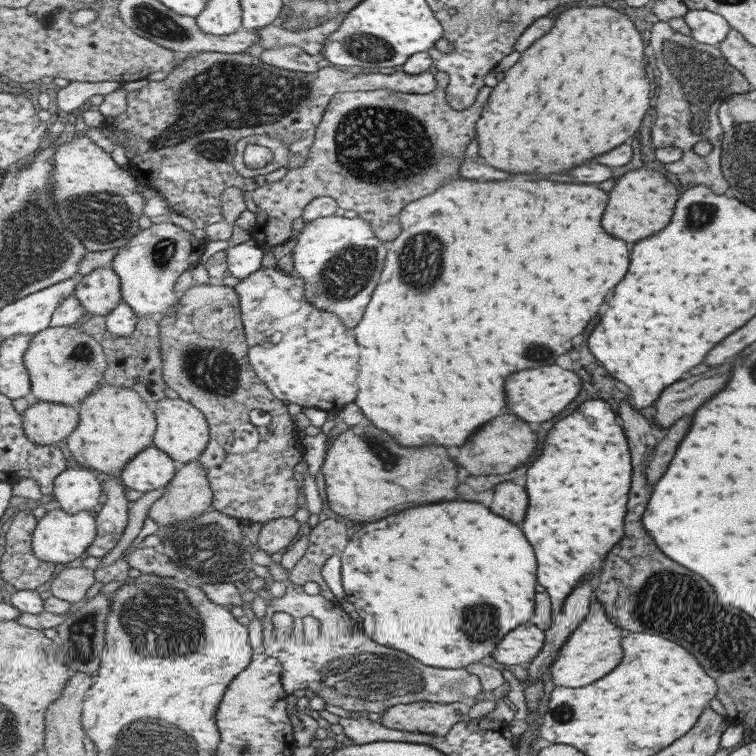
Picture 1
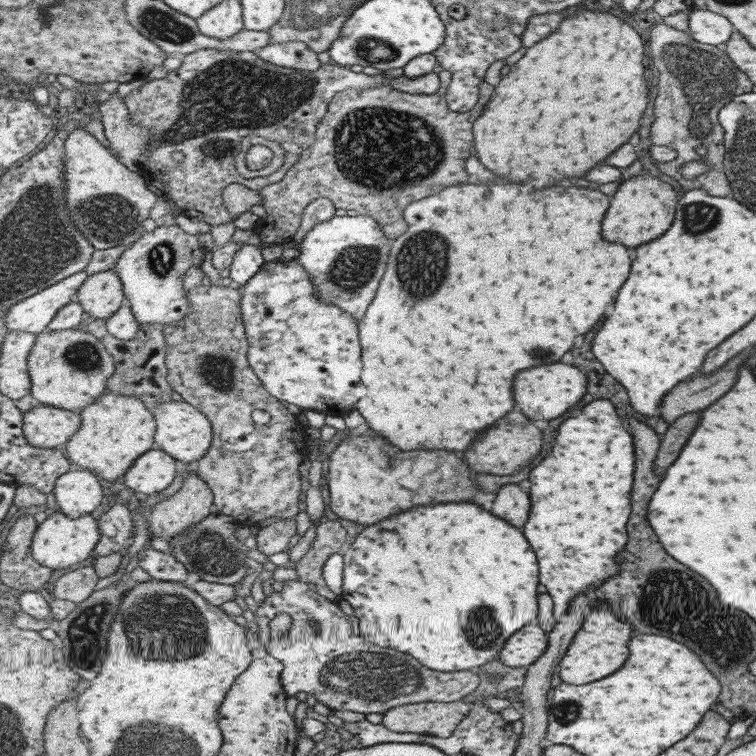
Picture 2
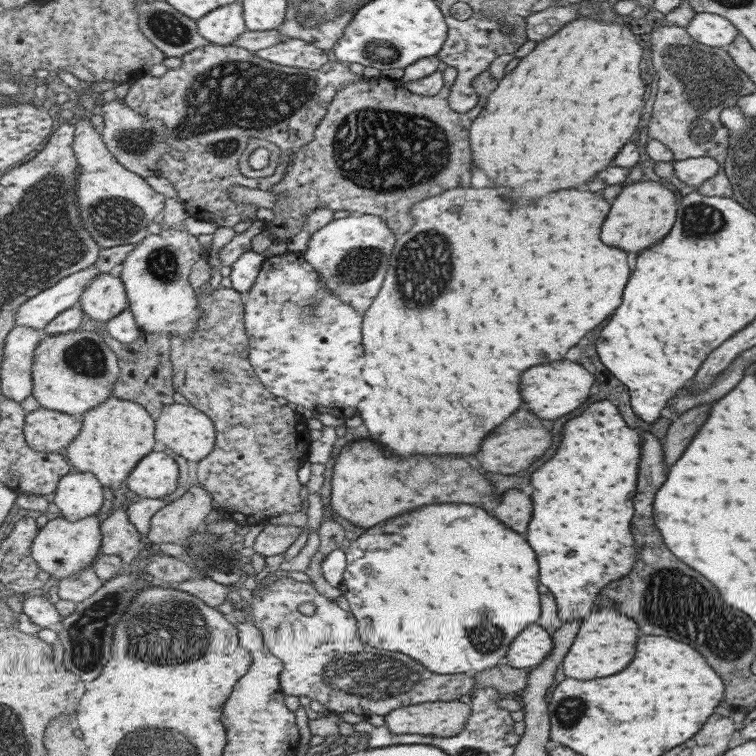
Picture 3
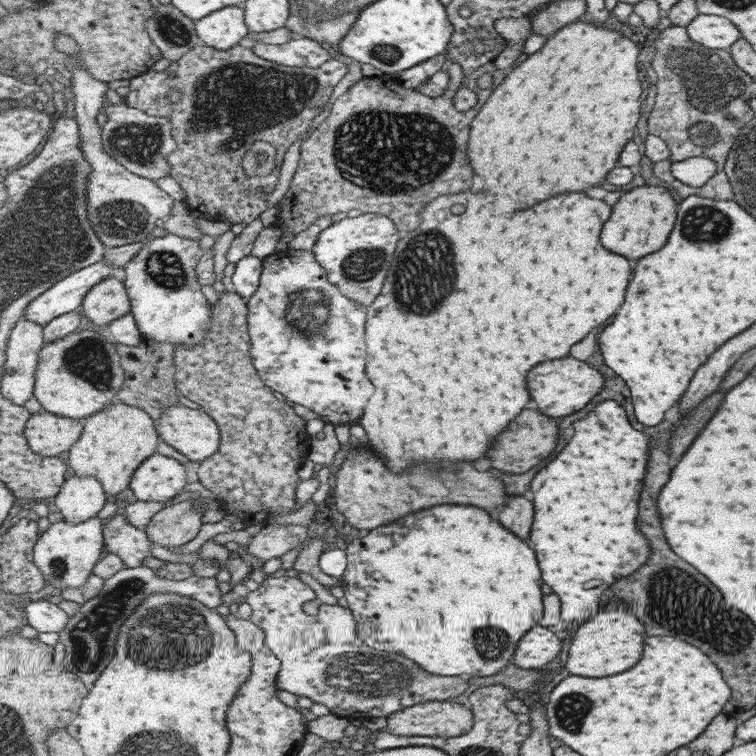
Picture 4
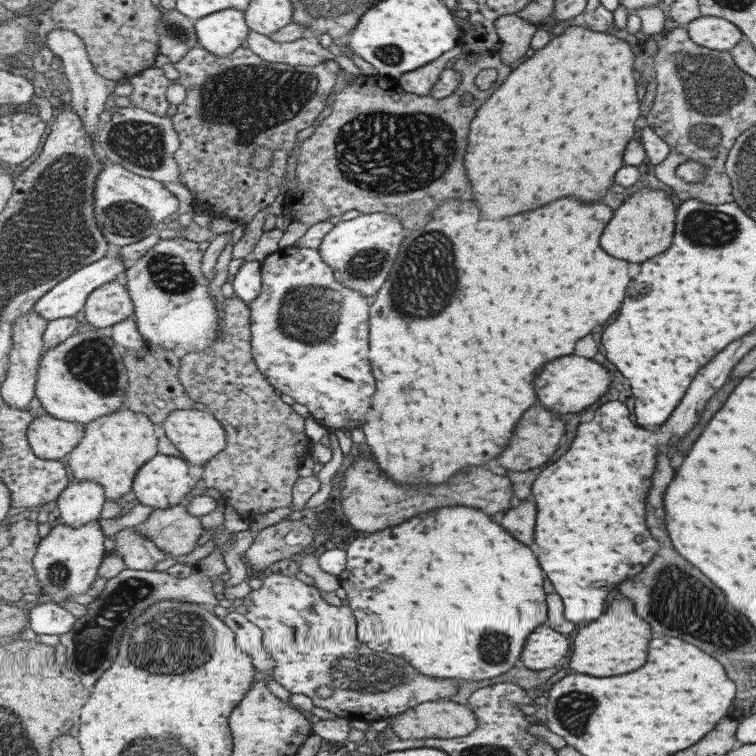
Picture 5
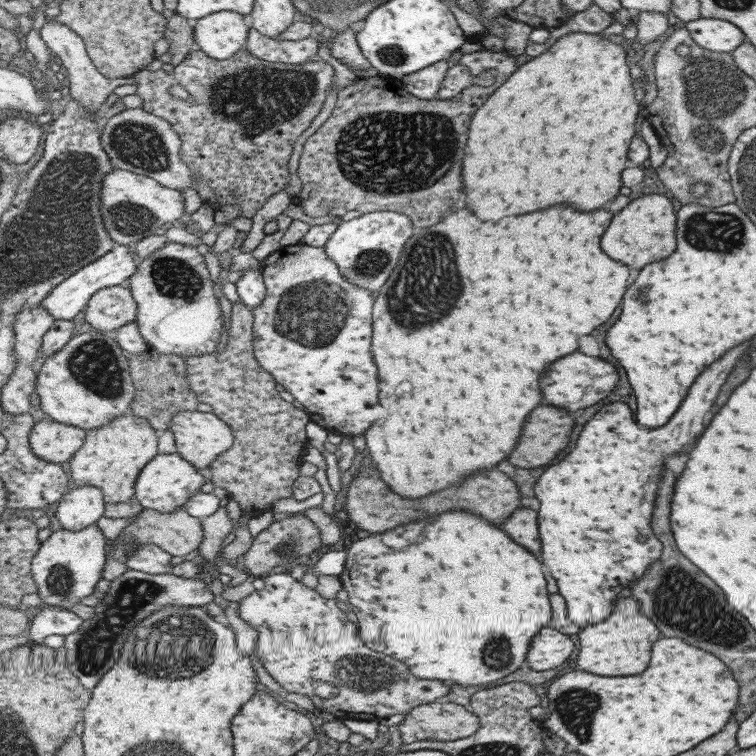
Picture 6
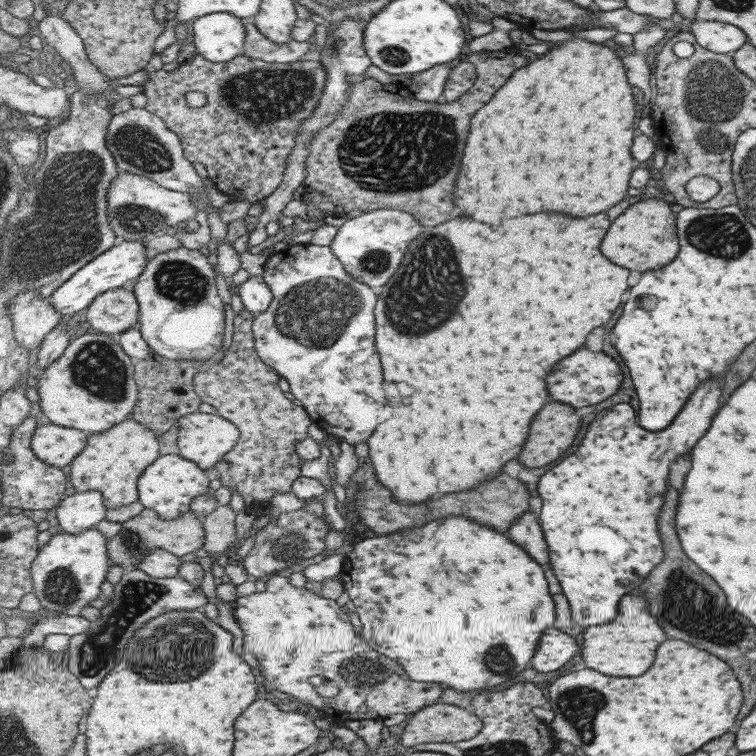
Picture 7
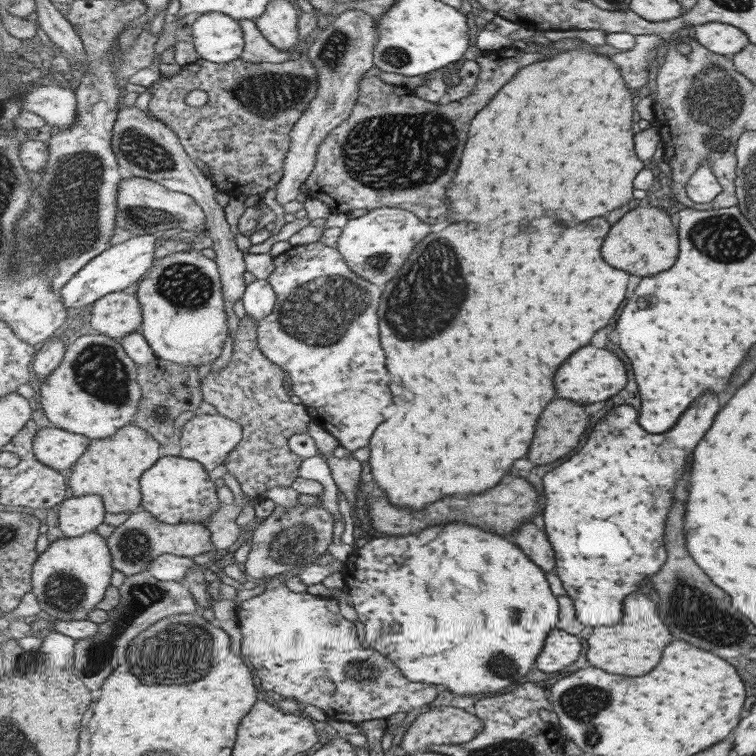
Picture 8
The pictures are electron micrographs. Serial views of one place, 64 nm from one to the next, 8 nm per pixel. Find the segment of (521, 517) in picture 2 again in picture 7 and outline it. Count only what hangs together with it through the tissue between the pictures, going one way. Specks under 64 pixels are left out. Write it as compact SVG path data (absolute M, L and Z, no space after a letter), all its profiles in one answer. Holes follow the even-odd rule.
M527 514L523 516L523 520L519 520L519 524L515 524L515 528L511 528L511 538L523 546L539 564L549 564L551 562L551 550L549 544L545 540L545 534L535 518L535 514Z

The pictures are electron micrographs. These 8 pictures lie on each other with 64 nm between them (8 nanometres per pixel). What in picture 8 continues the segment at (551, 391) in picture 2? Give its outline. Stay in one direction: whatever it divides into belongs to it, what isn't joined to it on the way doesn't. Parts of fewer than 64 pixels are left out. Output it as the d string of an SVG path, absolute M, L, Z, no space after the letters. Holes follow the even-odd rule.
M587 346L581 348L563 368L559 368L559 396L569 400L579 400L581 404L593 404L593 402L605 402L619 394L629 382L629 370L627 364L607 348L595 348Z

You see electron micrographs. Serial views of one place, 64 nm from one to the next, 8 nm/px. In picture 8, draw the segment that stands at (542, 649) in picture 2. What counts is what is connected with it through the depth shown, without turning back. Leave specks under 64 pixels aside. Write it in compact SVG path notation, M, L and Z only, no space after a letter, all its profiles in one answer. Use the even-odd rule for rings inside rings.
M555 629L547 636L543 653L539 656L537 668L547 674L554 674L571 666L583 652L580 636Z

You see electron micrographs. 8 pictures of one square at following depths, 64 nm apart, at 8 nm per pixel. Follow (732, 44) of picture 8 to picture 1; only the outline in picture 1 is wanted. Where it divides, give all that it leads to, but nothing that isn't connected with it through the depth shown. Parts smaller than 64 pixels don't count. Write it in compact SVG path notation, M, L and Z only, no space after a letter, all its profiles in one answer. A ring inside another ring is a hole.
M690 10L685 20L691 27L691 35L703 44L717 46L731 29L725 18L711 10Z

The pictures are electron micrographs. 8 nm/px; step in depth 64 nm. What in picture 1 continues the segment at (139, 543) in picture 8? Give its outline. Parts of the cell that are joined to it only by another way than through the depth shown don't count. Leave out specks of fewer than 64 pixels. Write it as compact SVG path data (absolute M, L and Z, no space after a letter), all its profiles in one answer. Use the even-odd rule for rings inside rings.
M195 460L180 465L174 480L167 484L163 496L151 505L148 515L159 528L169 528L179 522L197 518L212 508L214 508L214 490L210 485L207 468L199 460Z

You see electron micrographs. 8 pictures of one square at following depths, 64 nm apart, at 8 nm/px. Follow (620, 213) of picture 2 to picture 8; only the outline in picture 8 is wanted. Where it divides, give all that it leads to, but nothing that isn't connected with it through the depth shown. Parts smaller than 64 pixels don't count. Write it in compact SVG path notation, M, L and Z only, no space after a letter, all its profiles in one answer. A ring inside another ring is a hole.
M642 203L631 210L619 224L613 226L611 236L607 236L607 244L603 246L605 260L611 266L623 268L641 278L669 270L680 255L680 236L673 224L673 216L669 216L667 211L667 208Z

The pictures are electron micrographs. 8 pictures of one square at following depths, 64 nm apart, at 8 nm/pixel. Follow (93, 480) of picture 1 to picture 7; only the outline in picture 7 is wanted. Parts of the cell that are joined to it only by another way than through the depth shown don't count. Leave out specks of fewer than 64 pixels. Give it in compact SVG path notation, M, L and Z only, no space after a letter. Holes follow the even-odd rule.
M99 490L71 491L56 508L58 524L69 534L81 534L96 528L101 520L105 520L105 514L106 502Z

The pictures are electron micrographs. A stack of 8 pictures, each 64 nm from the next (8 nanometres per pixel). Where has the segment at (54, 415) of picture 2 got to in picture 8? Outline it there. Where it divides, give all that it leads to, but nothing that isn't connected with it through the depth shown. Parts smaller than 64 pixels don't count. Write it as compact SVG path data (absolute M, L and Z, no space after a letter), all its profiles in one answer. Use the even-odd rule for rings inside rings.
M51 424L51 427L49 425L37 432L33 448L36 460L45 466L69 470L87 452L90 442L91 439L83 434L75 434Z

